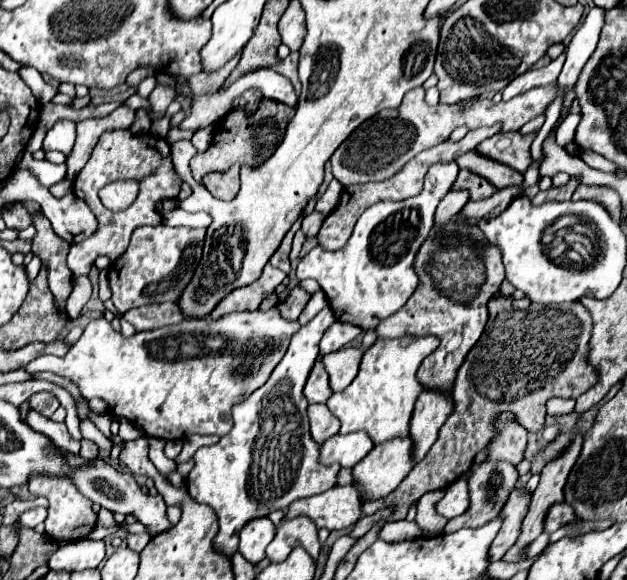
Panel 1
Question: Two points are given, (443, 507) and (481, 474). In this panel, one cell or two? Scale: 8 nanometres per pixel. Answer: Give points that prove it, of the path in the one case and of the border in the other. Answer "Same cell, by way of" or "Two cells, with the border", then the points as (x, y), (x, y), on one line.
Two cells, with the border (449, 520), (459, 517), (460, 515), (463, 515), (470, 506), (470, 494), (467, 479)

